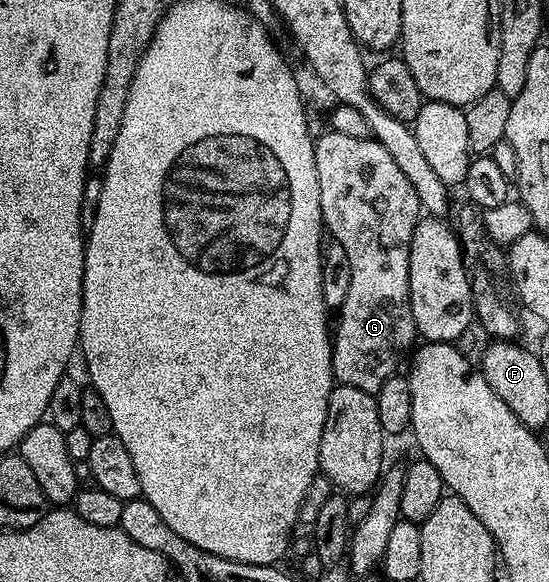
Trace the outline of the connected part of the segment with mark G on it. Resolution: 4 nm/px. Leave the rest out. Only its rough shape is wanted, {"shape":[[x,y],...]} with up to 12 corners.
{"shape":[[315,140],[325,232],[352,283],[334,380],[375,394],[415,344],[423,212],[376,140]]}

